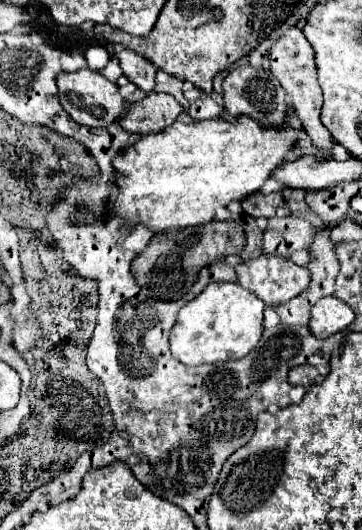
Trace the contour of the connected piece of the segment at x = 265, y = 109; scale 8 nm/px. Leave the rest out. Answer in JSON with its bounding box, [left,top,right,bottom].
[222,66,288,126]

